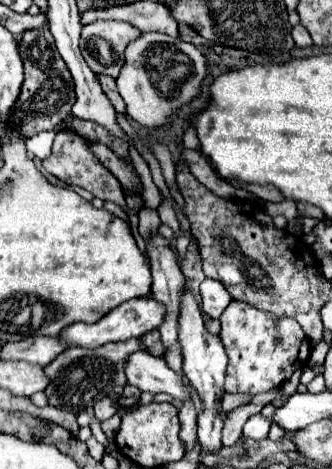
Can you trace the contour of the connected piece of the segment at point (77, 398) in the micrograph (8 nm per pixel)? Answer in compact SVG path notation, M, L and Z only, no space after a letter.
M127 340L127 342L115 342L115 344L103 344L99 348L67 348L63 354L59 354L47 368L45 374L51 380L45 388L45 394L49 398L51 406L63 408L67 412L77 414L79 410L91 410L97 400L103 396L109 396L113 388L125 386L125 358L141 350L141 340Z

